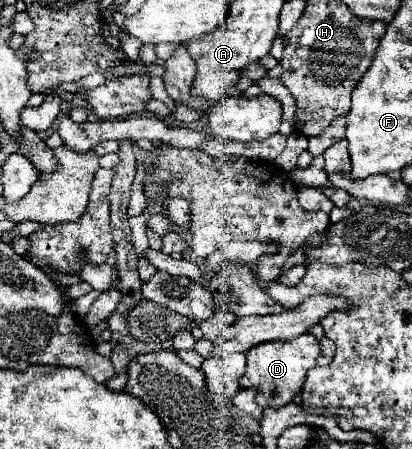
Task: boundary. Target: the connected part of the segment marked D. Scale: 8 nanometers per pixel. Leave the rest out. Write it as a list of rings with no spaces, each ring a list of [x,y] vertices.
[[[304,333],[292,341],[266,341],[252,347],[246,357],[246,373],[240,377],[240,387],[256,389],[256,403],[262,409],[280,409],[296,399],[306,381],[308,369],[312,369],[322,355],[320,343],[314,335]]]

